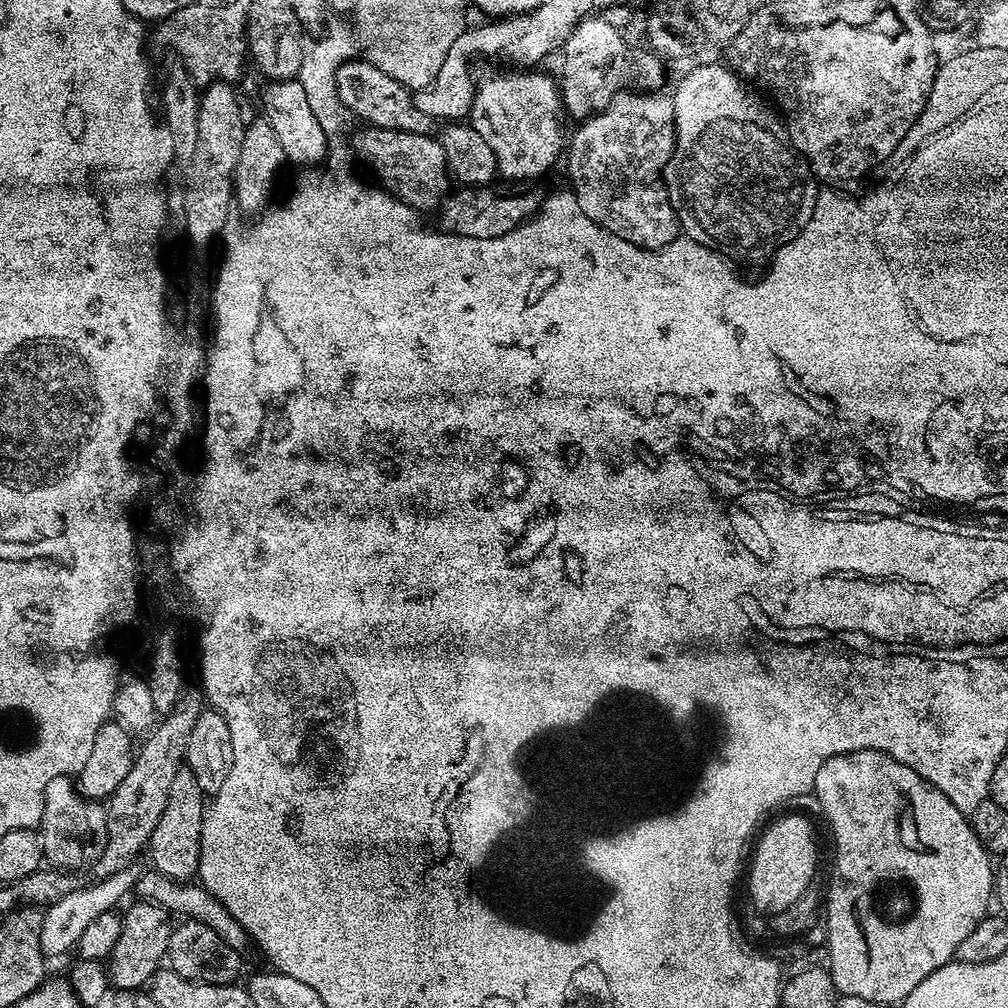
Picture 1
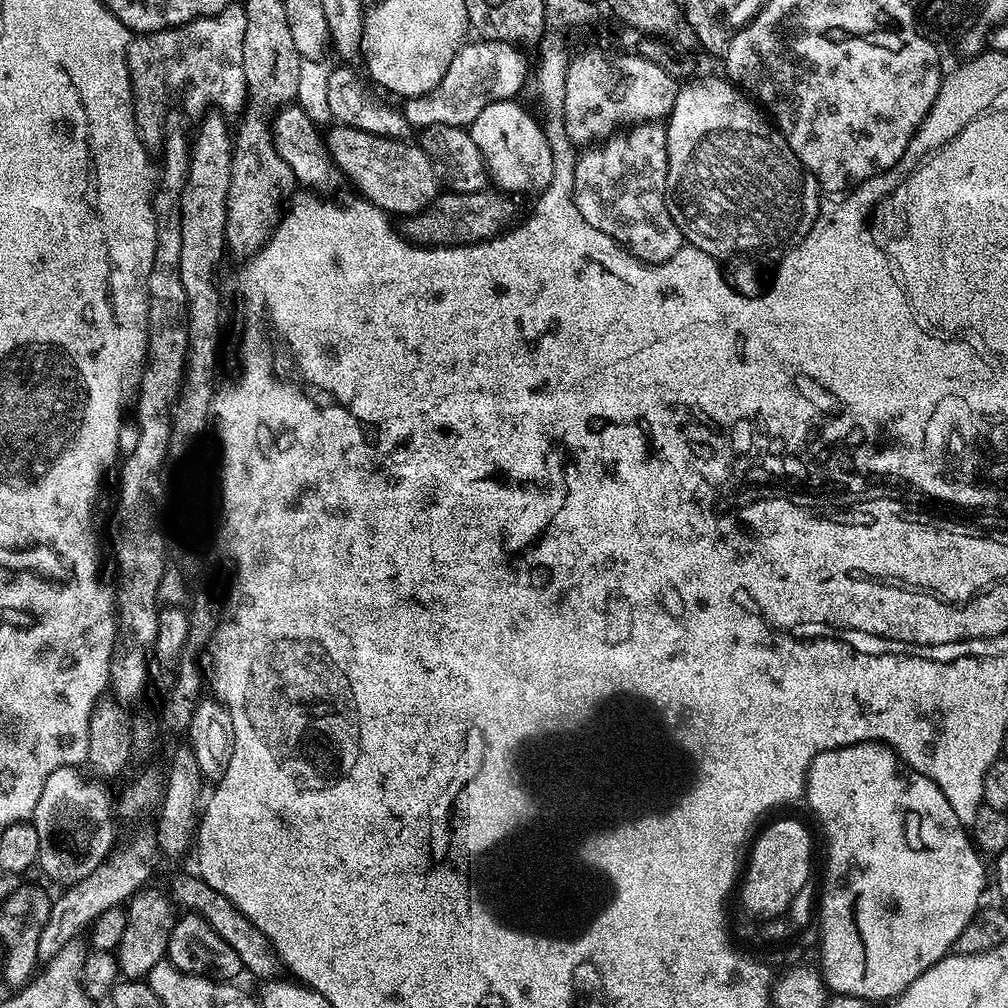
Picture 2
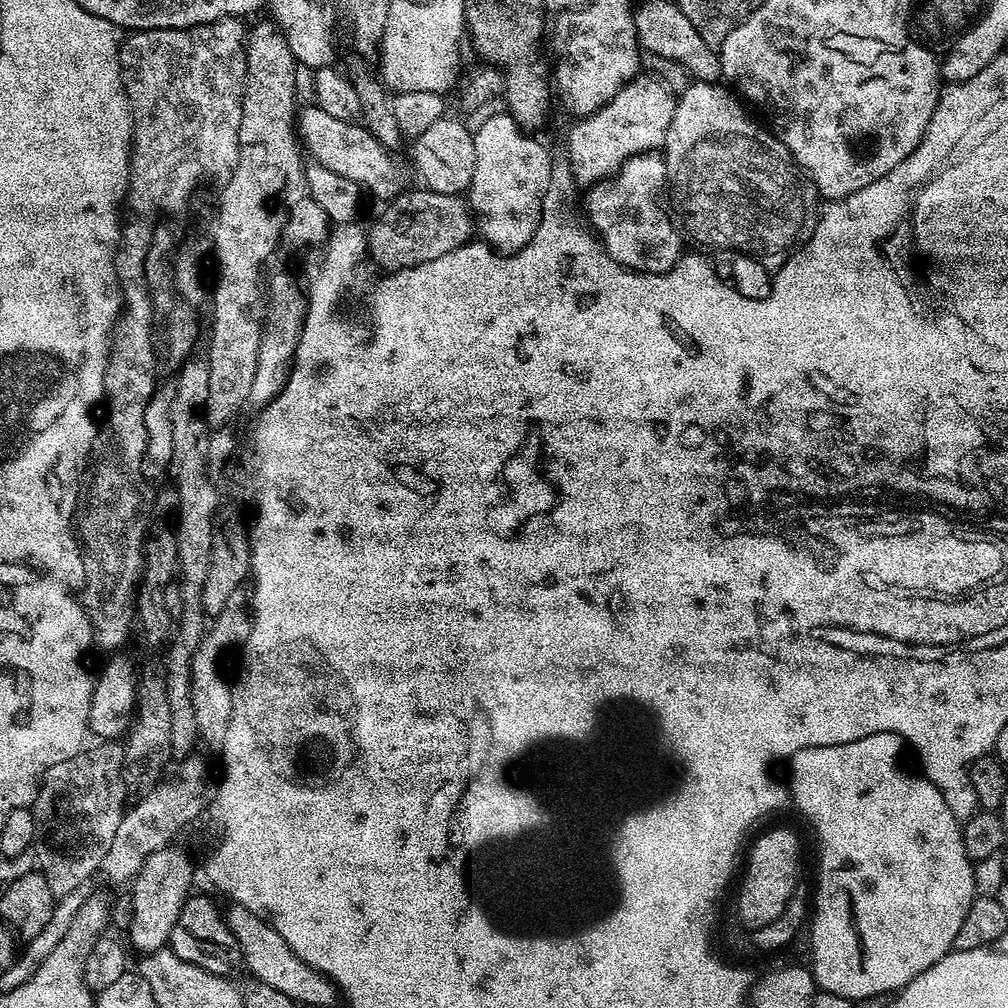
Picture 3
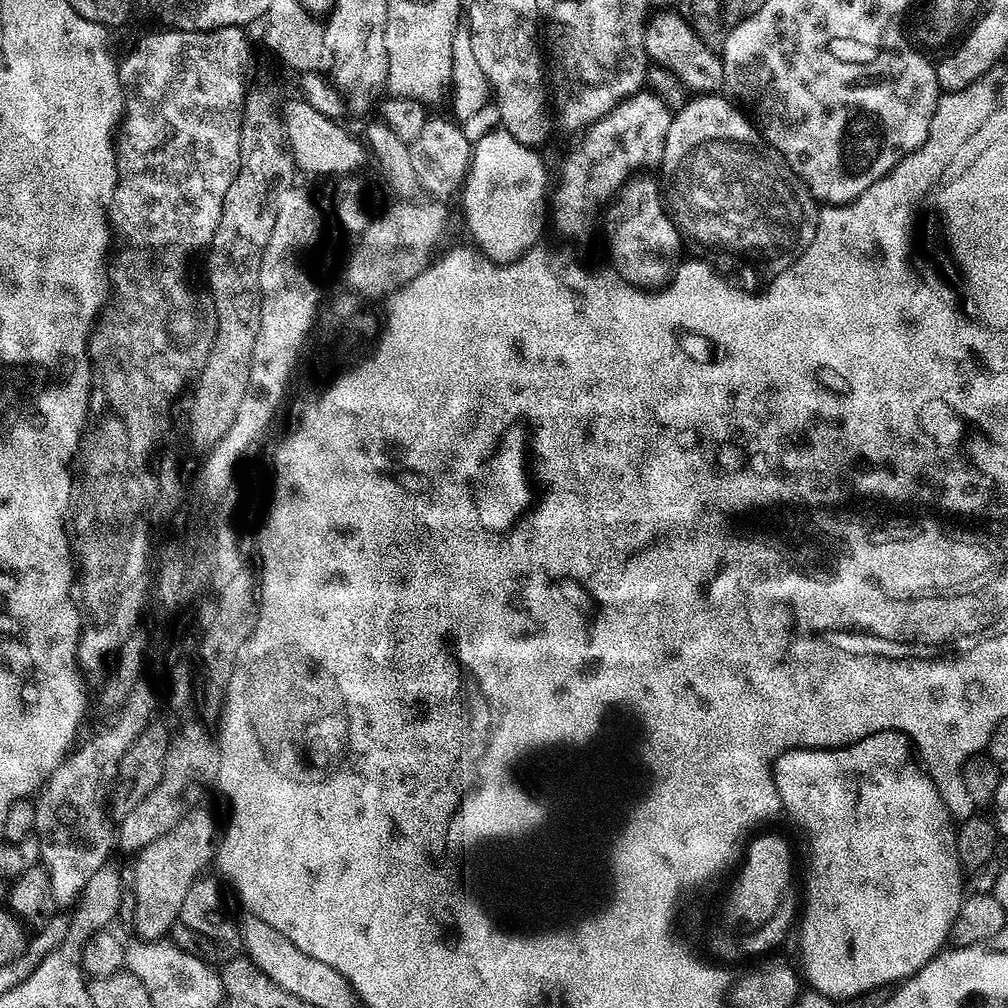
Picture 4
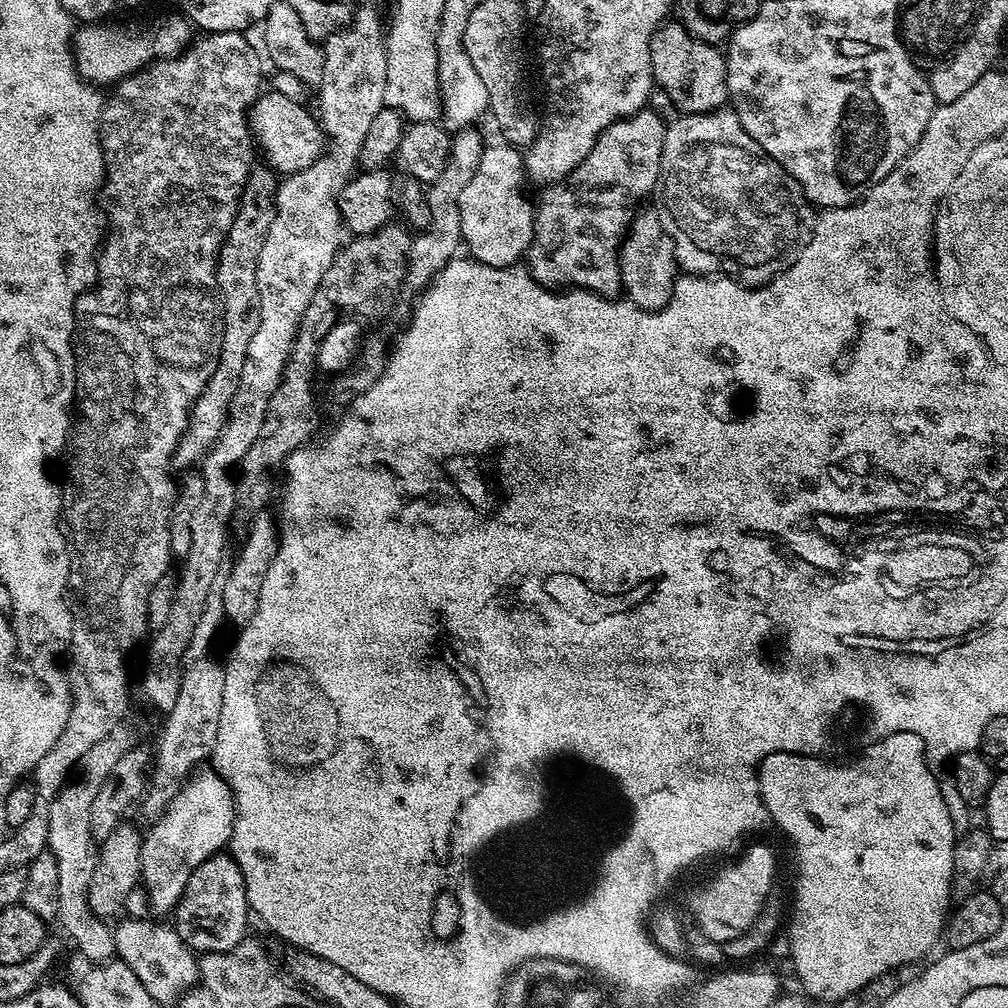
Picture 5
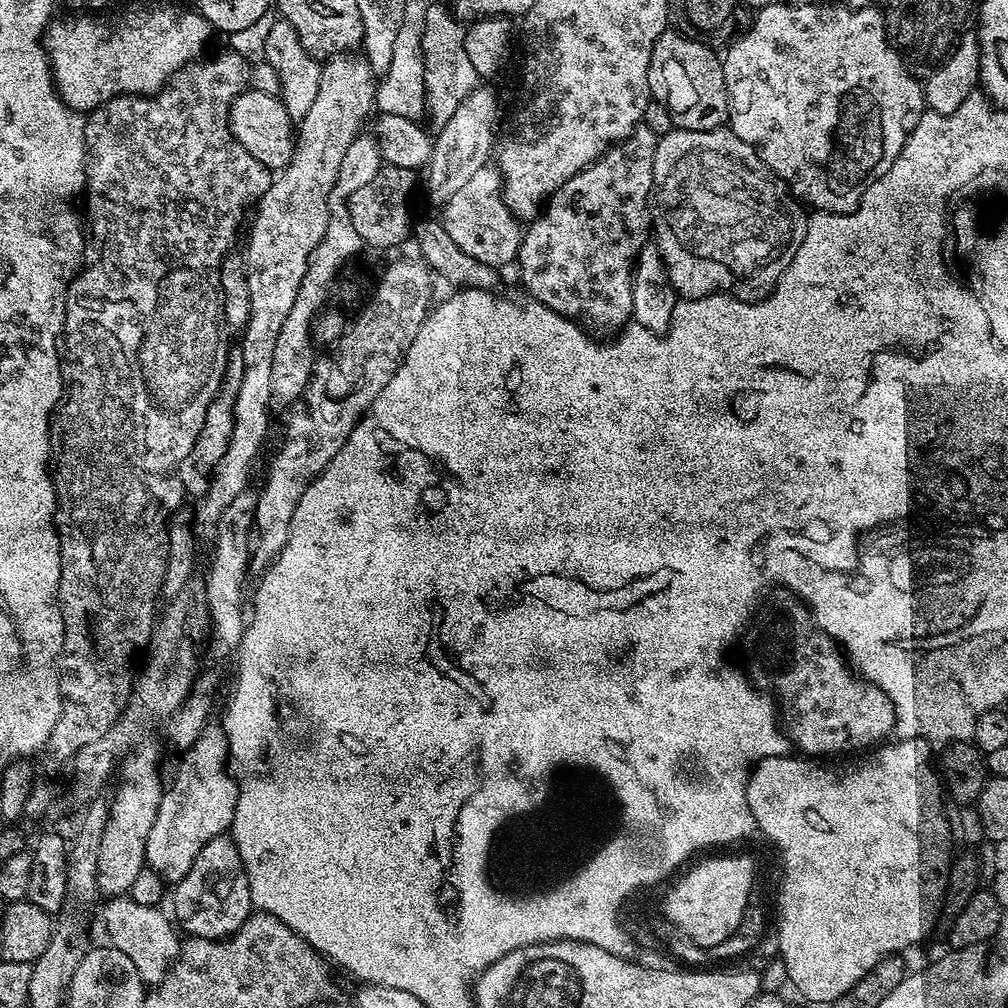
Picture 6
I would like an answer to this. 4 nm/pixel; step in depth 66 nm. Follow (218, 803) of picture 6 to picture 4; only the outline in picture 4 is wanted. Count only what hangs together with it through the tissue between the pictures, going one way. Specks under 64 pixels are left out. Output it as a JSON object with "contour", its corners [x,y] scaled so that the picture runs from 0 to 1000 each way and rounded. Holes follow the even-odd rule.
{"contour":[[[202,802],[184,805],[183,811],[168,825],[161,827],[134,850],[135,862],[129,869],[129,888],[135,893],[133,911],[134,928],[141,933],[162,933],[175,918],[177,903],[193,873],[199,872],[205,857],[209,858],[216,840],[214,813]]]}

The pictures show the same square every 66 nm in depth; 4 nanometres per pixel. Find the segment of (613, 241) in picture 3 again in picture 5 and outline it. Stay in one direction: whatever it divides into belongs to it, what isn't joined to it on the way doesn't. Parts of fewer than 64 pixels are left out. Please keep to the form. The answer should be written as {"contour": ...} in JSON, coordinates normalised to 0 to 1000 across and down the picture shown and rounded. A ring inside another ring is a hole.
{"contour":[[[632,209],[615,244],[615,281],[622,297],[629,299],[634,306],[650,308],[665,300],[673,277],[673,263],[669,240],[657,224],[654,209],[639,209]]]}

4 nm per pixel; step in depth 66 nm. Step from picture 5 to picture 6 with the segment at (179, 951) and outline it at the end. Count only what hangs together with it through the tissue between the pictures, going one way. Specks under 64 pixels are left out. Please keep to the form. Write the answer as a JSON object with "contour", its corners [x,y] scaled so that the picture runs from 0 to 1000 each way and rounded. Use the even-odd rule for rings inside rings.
{"contour":[[[115,887],[110,891],[112,893],[103,897],[103,921],[111,932],[108,933],[110,939],[121,942],[121,946],[125,946],[129,954],[133,954],[144,977],[158,976],[177,948],[179,933],[175,931],[175,925],[171,922],[172,914],[167,914],[158,905],[160,902],[156,898],[133,895],[130,888]]]}

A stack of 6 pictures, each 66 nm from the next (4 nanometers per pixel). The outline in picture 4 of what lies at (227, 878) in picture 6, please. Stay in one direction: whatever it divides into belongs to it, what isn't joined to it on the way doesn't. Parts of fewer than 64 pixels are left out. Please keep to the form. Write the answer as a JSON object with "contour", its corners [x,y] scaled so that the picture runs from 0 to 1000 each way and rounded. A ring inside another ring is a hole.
{"contour":[[[199,871],[190,876],[185,892],[181,894],[181,903],[177,903],[175,918],[169,929],[178,940],[192,946],[197,952],[205,952],[211,958],[221,958],[235,947],[239,939],[238,922],[235,914],[226,913],[222,906],[222,889],[218,886],[219,874],[214,873]]]}

